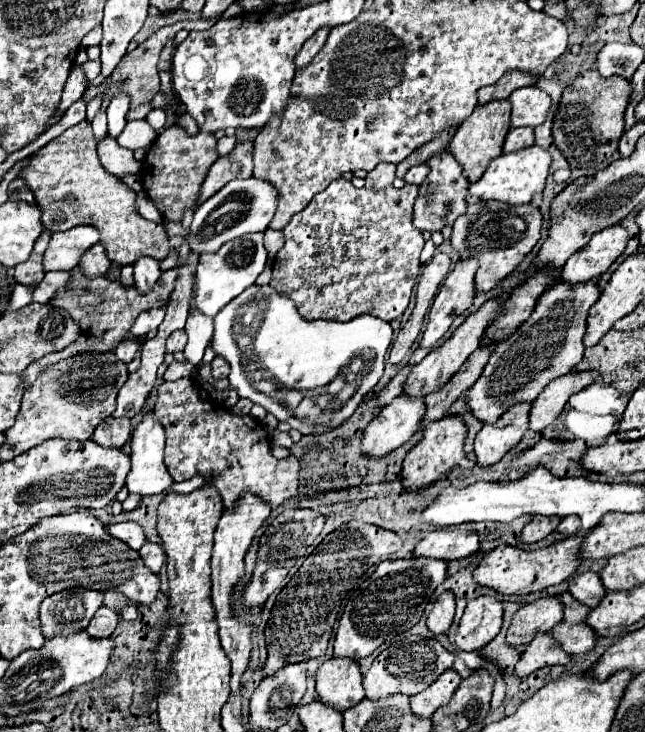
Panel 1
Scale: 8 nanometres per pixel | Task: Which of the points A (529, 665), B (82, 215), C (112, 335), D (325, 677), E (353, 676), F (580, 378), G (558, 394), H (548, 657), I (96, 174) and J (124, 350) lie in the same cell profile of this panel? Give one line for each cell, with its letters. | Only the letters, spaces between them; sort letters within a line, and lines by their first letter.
A H
B I
C
D E
F G
J

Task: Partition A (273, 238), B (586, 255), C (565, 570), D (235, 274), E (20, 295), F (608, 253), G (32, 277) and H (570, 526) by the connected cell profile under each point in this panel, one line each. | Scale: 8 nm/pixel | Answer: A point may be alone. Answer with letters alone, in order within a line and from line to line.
A
B F
C
D
E
G
H

